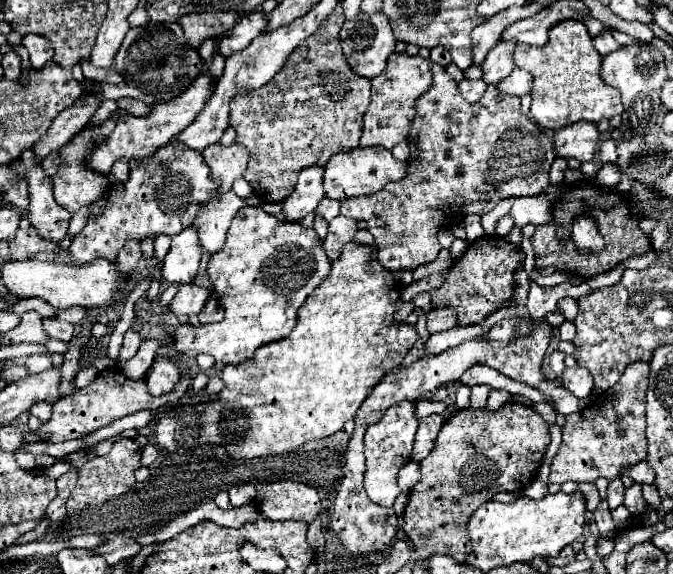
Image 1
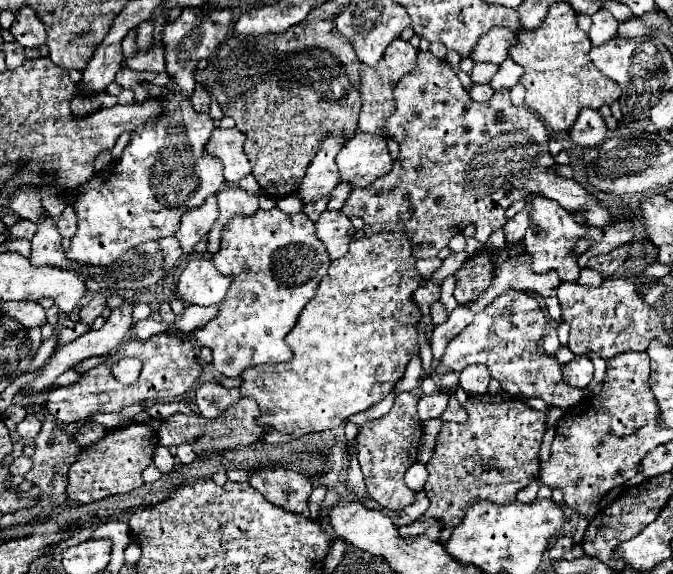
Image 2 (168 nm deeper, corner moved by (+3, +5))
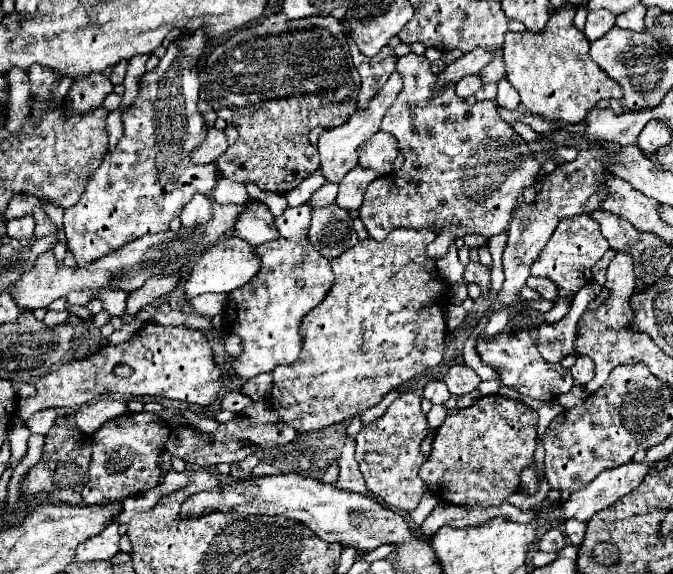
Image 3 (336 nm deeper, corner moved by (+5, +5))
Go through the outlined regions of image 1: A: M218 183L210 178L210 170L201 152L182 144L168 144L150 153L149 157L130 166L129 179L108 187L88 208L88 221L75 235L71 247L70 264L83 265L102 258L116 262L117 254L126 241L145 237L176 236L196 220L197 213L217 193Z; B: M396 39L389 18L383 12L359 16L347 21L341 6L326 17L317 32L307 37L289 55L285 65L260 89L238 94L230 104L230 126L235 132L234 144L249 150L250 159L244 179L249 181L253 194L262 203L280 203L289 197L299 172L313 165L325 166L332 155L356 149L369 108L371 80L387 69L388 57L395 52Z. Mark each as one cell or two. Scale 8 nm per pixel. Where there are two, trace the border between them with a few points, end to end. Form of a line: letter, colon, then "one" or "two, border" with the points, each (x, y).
A: one
B: two, border (346, 20), (341, 25), (339, 32), (341, 52), (348, 65), (359, 76), (370, 80)

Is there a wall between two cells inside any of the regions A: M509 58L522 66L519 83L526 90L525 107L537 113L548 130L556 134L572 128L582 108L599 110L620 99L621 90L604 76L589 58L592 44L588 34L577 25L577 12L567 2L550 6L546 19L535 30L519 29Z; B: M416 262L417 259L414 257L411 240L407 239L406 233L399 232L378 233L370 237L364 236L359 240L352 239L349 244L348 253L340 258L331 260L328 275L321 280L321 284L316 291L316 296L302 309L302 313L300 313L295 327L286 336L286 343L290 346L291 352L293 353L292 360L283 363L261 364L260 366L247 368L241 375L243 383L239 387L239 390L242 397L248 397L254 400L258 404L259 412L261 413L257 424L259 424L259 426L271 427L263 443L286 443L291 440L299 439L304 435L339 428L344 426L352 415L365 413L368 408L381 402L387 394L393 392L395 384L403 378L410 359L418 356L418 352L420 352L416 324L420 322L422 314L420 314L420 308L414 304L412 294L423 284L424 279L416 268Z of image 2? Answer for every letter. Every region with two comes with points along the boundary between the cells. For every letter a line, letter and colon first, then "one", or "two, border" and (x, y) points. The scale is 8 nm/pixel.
A: one
B: one

